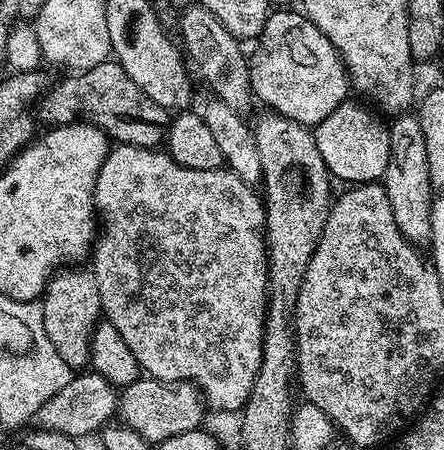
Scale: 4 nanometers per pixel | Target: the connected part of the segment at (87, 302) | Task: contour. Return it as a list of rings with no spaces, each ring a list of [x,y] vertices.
[[[63,267],[56,270],[44,287],[40,307],[45,333],[57,349],[61,359],[73,371],[79,371],[90,362],[91,333],[100,322],[102,307],[100,293],[97,290],[96,277],[92,270],[83,267]]]

